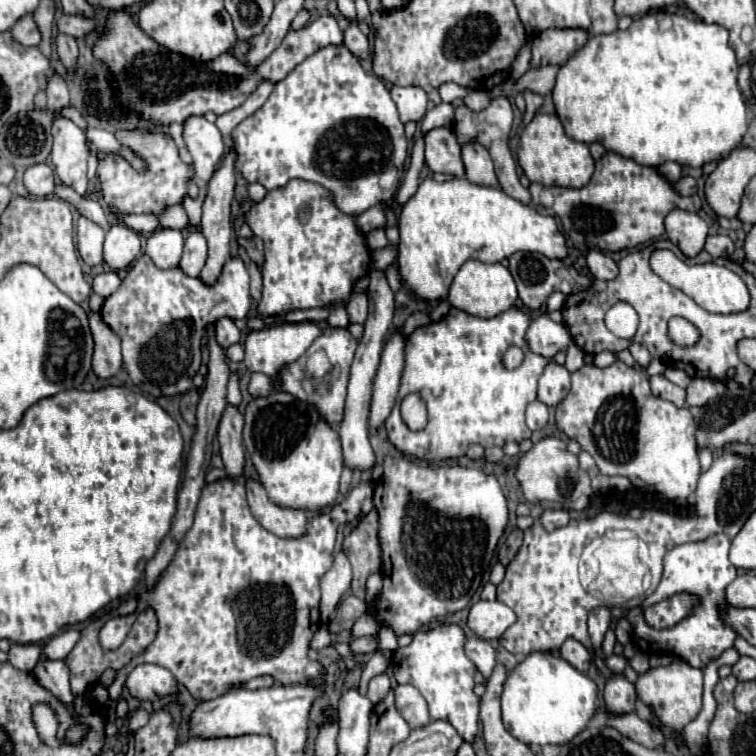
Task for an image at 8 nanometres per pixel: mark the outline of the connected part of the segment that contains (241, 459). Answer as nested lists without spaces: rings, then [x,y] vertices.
[[[228,404],[218,426],[218,442],[220,442],[220,456],[224,462],[224,470],[230,478],[242,478],[246,466],[242,426],[244,426],[242,414],[236,410],[236,406]]]

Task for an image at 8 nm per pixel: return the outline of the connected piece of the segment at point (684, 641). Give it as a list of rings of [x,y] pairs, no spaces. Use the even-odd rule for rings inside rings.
[[[714,534],[704,542],[698,544],[684,544],[674,550],[670,550],[664,558],[664,574],[658,584],[658,588],[638,606],[628,612],[628,620],[634,628],[634,644],[638,646],[640,652],[648,654],[648,650],[654,652],[670,652],[674,656],[680,656],[684,662],[688,662],[694,668],[704,670],[704,666],[712,660],[716,660],[724,650],[734,646],[736,632],[724,624],[720,612],[724,608],[724,590],[726,586],[736,578],[736,568],[728,560],[728,548],[730,548],[730,538],[726,534]],[[674,594],[694,594],[700,598],[698,606],[692,610],[690,616],[680,620],[672,628],[656,630],[646,624],[644,620],[644,610],[646,604],[656,604],[662,602]]]

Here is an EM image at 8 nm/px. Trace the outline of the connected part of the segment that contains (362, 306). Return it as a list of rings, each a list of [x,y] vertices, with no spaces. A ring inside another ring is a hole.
[[[354,292],[354,296],[352,296],[352,300],[350,300],[350,304],[348,304],[348,312],[350,312],[350,320],[354,322],[356,320],[356,310],[360,310],[360,312],[364,312],[364,316],[366,316],[366,304],[368,304],[368,300],[366,300],[366,294],[360,294],[360,292]]]

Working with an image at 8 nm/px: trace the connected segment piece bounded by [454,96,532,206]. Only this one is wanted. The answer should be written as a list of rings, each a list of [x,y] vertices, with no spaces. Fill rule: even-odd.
[[[506,96],[494,98],[492,104],[490,104],[486,110],[478,112],[478,114],[472,112],[472,110],[468,110],[466,106],[458,106],[458,108],[456,108],[454,132],[456,132],[458,140],[460,140],[460,144],[464,144],[464,142],[468,142],[468,140],[474,140],[474,138],[476,138],[478,142],[482,142],[482,144],[490,150],[490,156],[492,156],[492,160],[494,160],[494,170],[496,170],[500,188],[502,188],[508,196],[512,196],[514,200],[530,206],[530,204],[532,204],[530,192],[528,192],[528,188],[524,188],[524,186],[520,184],[518,174],[516,174],[516,162],[514,162],[512,152],[510,152],[510,148],[508,148],[510,128],[512,128],[512,106],[510,106],[510,102],[508,102]]]

